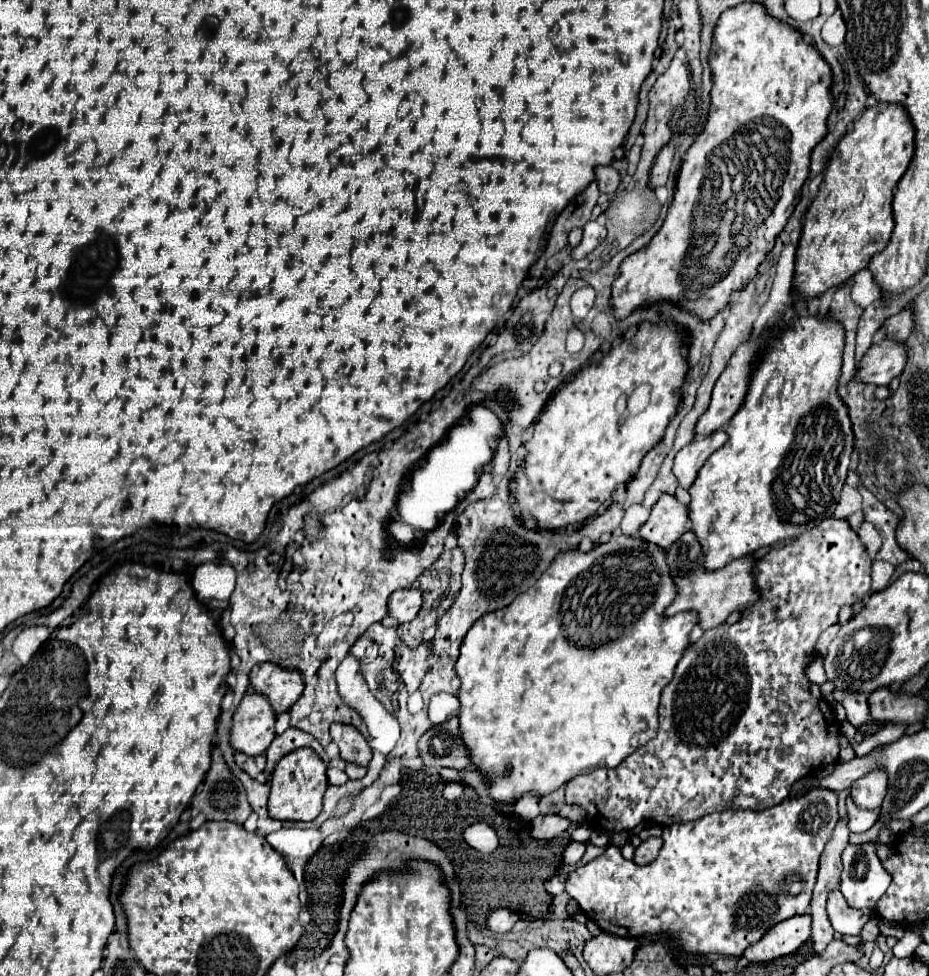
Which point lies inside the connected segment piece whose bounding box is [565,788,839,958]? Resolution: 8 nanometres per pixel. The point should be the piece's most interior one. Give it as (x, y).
(719, 883)

